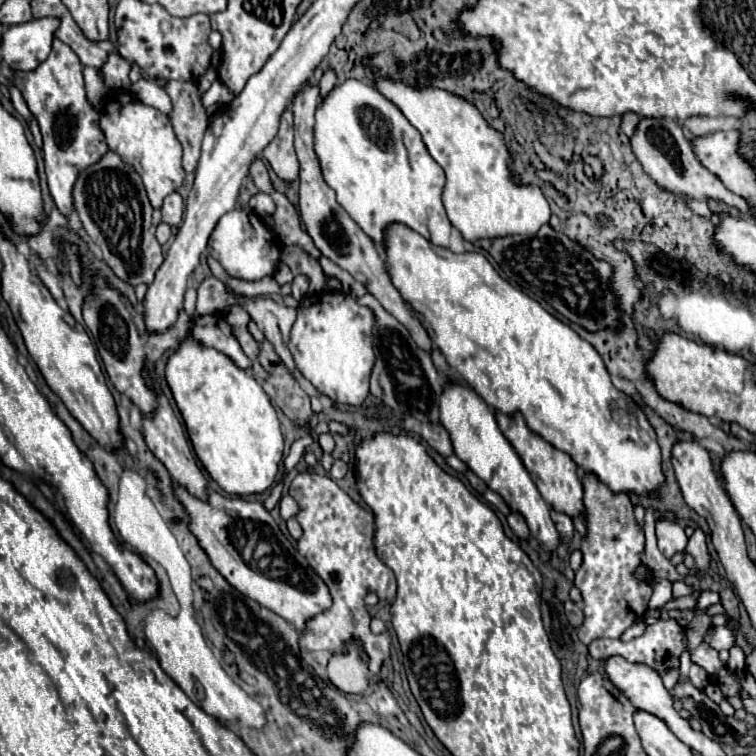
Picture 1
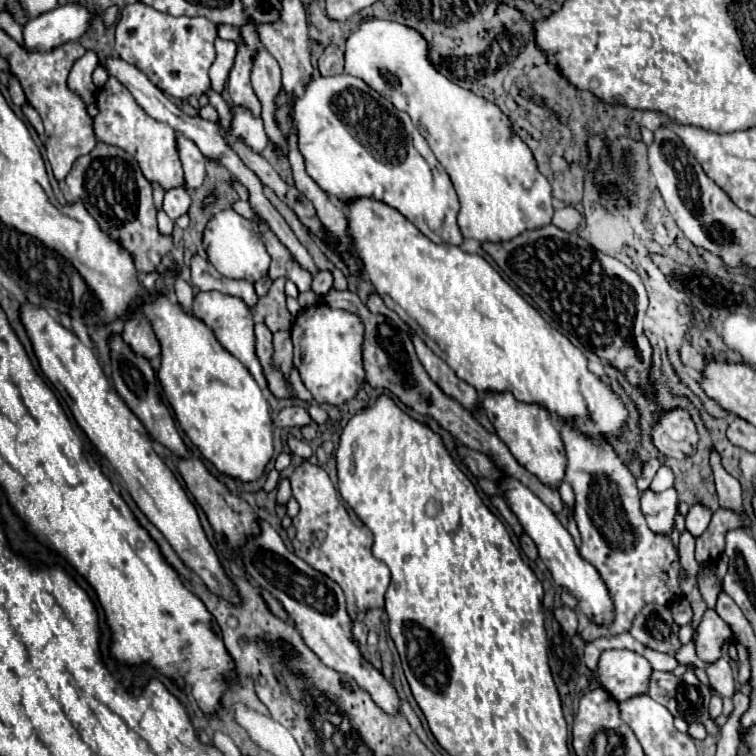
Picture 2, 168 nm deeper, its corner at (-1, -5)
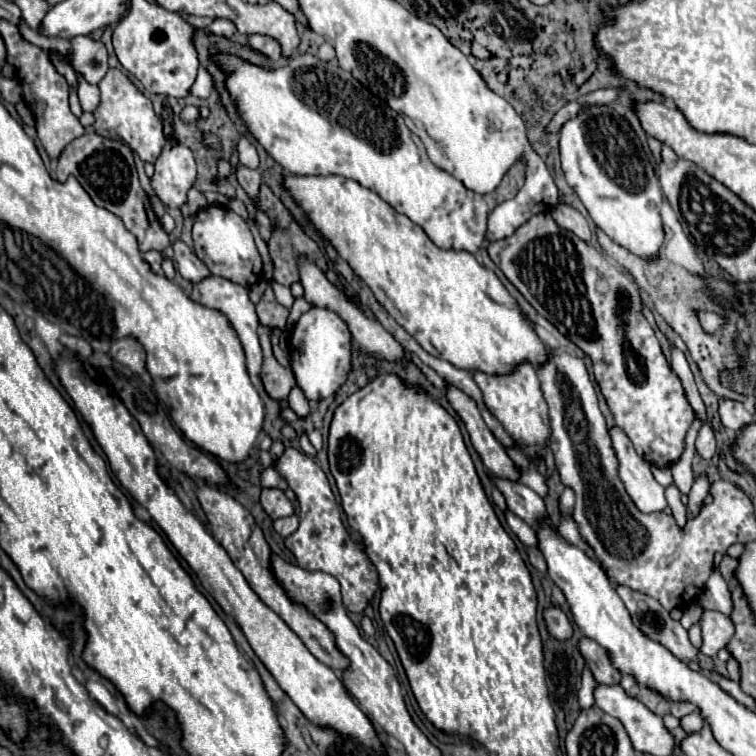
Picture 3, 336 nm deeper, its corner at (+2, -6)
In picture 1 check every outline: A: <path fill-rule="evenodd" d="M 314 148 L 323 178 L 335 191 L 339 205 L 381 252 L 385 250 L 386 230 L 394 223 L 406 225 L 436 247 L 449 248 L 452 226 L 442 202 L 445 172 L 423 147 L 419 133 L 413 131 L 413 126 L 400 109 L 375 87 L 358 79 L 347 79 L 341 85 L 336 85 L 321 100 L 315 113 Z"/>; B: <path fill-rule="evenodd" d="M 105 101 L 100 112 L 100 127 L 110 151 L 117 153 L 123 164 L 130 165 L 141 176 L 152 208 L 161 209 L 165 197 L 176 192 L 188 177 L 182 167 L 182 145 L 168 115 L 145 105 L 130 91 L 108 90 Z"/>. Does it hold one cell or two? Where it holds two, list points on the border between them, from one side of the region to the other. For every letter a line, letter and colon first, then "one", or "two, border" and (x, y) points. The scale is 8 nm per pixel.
A: one
B: one

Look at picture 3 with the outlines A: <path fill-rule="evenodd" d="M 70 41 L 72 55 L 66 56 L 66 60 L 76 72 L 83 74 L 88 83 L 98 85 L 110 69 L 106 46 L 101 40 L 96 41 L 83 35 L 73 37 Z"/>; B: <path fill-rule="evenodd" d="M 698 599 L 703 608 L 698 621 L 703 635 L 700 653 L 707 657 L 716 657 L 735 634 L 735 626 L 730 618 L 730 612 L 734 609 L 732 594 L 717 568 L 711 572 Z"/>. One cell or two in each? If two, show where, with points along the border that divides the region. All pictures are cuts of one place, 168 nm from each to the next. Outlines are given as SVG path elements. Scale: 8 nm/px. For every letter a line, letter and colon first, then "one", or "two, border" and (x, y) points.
A: one
B: two, border (703, 610), (718, 610), (729, 616)

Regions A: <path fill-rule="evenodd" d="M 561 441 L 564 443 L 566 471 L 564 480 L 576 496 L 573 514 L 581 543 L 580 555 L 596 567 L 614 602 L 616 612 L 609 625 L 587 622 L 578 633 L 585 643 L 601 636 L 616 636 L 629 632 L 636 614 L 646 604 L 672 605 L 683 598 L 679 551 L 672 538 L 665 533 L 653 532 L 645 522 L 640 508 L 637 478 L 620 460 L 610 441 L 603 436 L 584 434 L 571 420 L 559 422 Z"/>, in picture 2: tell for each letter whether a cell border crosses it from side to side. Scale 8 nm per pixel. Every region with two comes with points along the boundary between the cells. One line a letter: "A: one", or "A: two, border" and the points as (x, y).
A: one

